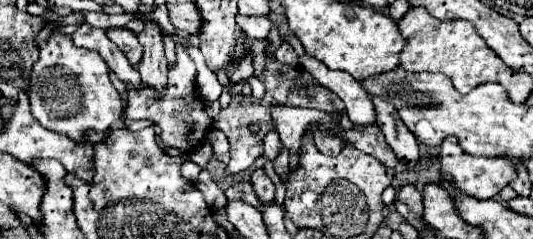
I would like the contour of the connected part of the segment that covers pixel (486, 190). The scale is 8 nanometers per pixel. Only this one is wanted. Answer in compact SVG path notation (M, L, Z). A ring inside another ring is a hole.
M448 136L442 144L440 144L440 152L438 152L438 166L440 166L440 172L442 174L448 174L452 176L452 184L464 192L464 194L470 194L474 198L480 198L480 200L488 200L488 198L494 198L504 186L508 186L514 178L516 178L516 170L514 170L514 162L510 158L504 158L504 156L494 156L494 158L486 158L486 156L470 156L466 154L456 138Z

